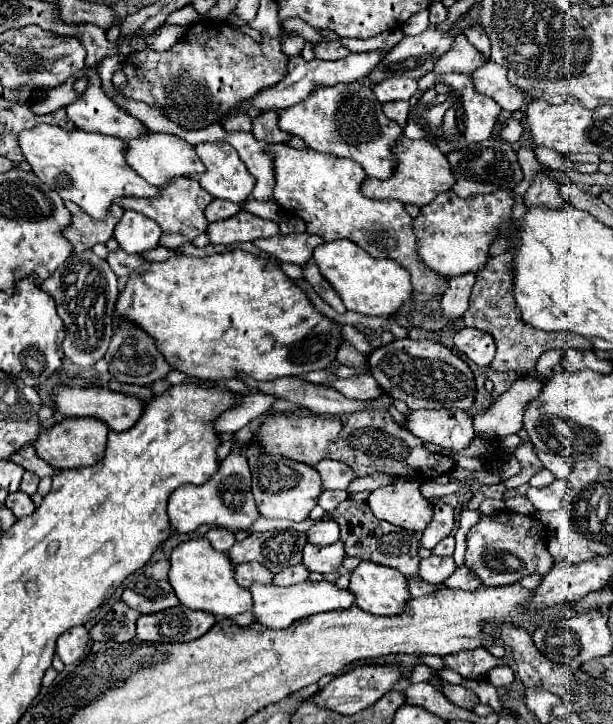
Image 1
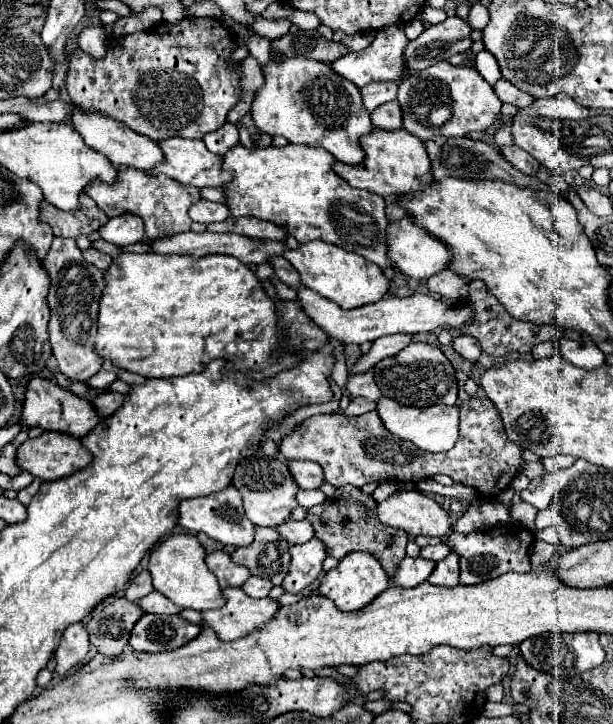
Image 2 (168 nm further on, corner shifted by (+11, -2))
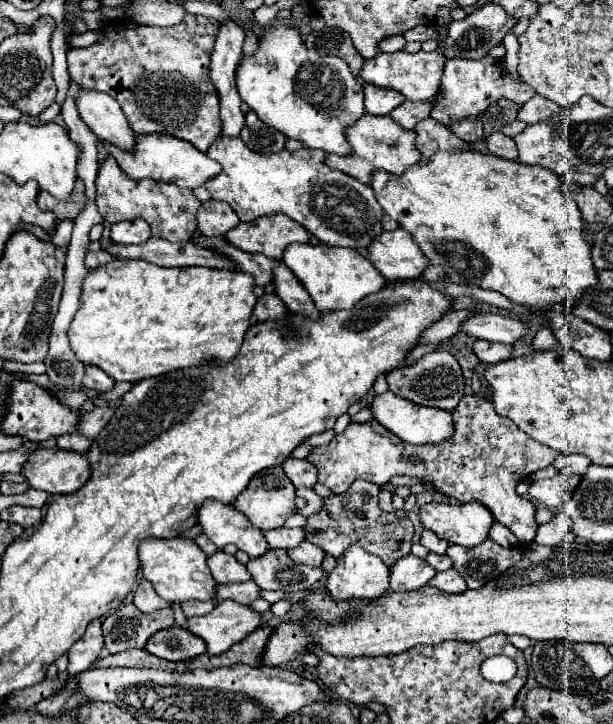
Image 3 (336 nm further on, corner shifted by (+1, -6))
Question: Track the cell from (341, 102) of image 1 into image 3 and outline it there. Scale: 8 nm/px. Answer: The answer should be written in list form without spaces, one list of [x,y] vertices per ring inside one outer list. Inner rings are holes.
[[[276,21],[262,29],[258,49],[252,55],[244,55],[236,67],[236,89],[260,121],[282,131],[286,137],[326,153],[350,153],[342,129],[364,115],[362,85],[356,83],[340,57],[308,51],[294,25]]]

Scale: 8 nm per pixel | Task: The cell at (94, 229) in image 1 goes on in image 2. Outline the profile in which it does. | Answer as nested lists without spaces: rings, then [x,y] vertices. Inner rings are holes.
[[[84,195],[80,197],[80,209],[76,213],[60,213],[60,209],[50,205],[48,201],[42,201],[40,219],[52,227],[56,237],[78,239],[80,235],[100,231],[100,227],[106,225],[108,215],[98,209],[98,205],[88,195]]]

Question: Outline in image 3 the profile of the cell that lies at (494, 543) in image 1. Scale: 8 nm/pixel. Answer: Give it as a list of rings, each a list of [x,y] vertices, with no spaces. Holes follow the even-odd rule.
[[[492,539],[478,547],[450,545],[446,555],[454,561],[454,569],[464,577],[468,589],[480,589],[484,583],[502,575],[508,567],[522,559],[522,549],[504,549]]]

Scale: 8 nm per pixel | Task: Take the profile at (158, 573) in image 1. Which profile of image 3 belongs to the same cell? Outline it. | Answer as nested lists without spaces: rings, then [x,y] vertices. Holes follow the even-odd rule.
[[[140,581],[138,589],[134,591],[134,605],[136,605],[142,613],[152,613],[152,611],[156,611],[156,609],[168,607],[170,603],[164,601],[162,597],[158,597],[148,581]]]

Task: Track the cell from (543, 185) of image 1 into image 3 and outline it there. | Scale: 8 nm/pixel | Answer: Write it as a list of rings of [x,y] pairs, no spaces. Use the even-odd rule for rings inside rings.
[[[492,133],[486,137],[486,147],[492,155],[498,155],[498,157],[504,157],[504,159],[518,159],[518,151],[516,151],[516,145],[510,137],[506,137],[504,133]]]

